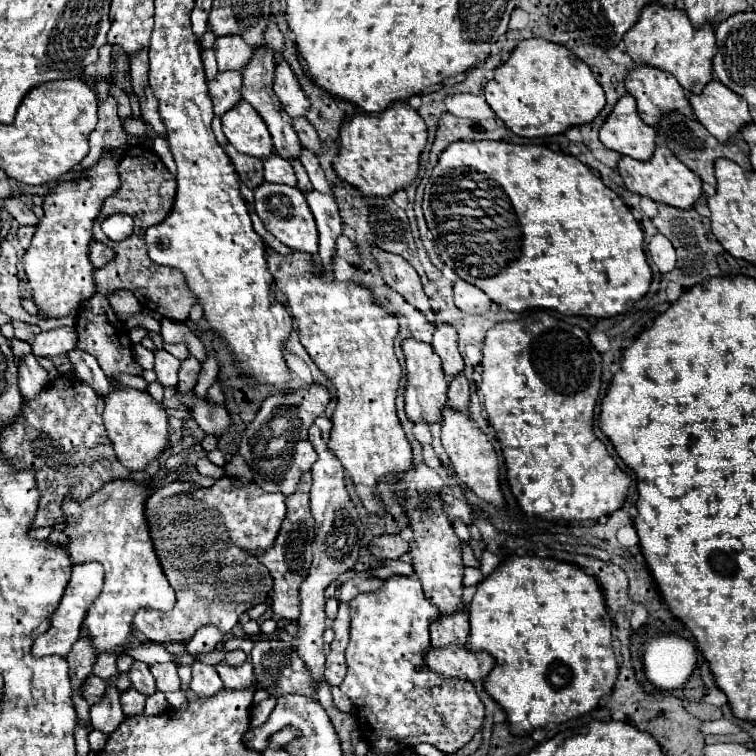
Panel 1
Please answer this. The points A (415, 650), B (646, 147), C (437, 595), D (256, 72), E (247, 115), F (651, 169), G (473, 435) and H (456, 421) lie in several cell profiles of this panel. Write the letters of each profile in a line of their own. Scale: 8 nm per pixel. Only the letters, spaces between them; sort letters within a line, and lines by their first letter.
A
B
C
D
E
F
G H

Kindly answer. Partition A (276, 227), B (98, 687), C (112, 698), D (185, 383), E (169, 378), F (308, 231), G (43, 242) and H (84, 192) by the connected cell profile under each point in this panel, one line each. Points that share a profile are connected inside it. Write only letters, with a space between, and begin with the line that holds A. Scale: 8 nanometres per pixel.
A F
B
C
D
E
G H

